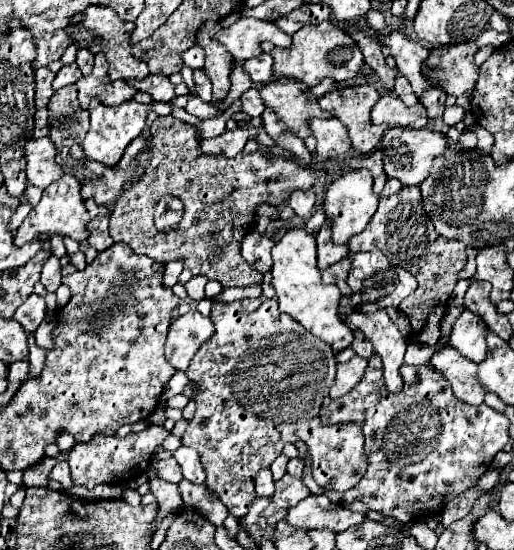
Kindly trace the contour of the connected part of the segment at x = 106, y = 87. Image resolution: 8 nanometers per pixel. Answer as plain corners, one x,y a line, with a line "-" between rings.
95,54
95,64
89,76
81,76
77,82
77,100
83,108
89,108
89,102
97,96
103,104
117,106
127,102
137,92
125,80
109,80
107,76
107,60
103,54

